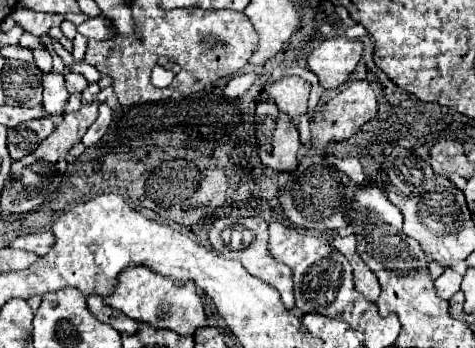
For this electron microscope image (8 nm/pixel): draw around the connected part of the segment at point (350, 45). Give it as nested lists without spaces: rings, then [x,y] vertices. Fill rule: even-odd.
[[[331,38],[311,52],[307,64],[309,70],[317,74],[321,86],[331,90],[339,88],[349,78],[349,74],[361,60],[361,54],[363,54],[361,40]]]

